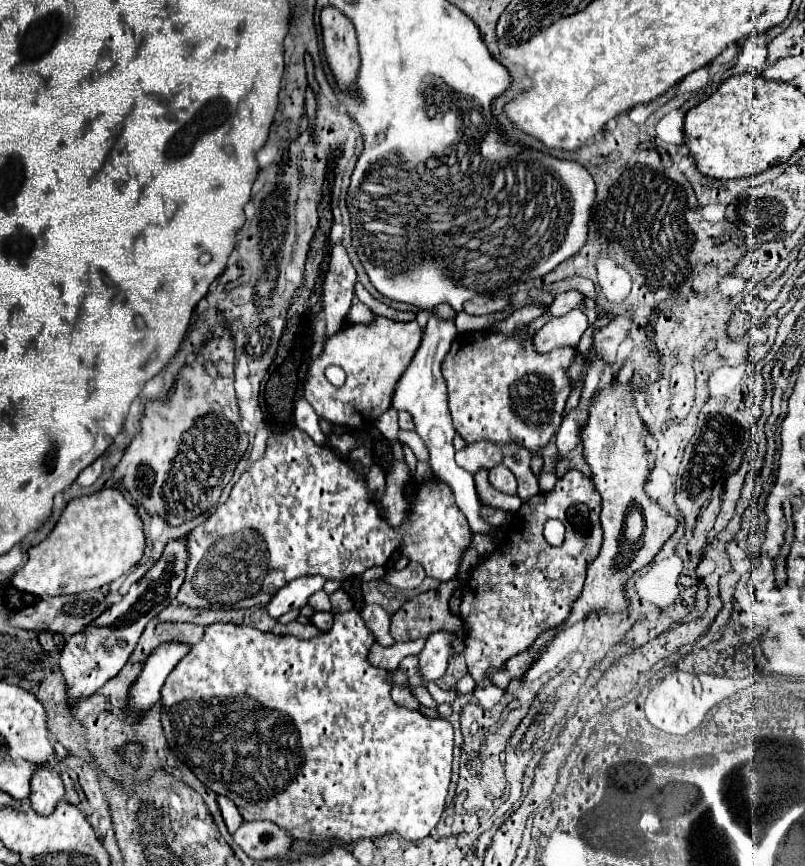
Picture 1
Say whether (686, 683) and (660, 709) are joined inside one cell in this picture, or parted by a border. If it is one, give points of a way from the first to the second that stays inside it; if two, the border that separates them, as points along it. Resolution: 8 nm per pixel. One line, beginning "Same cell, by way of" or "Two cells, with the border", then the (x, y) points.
Same cell, by way of (673, 712)

